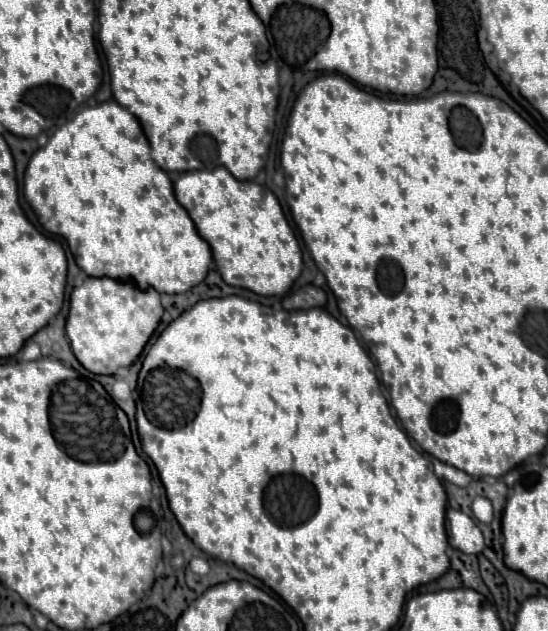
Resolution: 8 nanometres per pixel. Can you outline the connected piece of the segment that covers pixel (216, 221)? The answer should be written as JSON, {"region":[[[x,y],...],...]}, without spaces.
{"region":[[[216,167],[214,171],[188,171],[174,183],[174,193],[178,203],[188,211],[194,221],[198,235],[210,245],[214,263],[224,283],[232,287],[242,287],[254,291],[256,295],[284,295],[302,271],[302,253],[298,241],[284,219],[278,199],[266,187],[254,181],[238,181],[226,167]]]}

